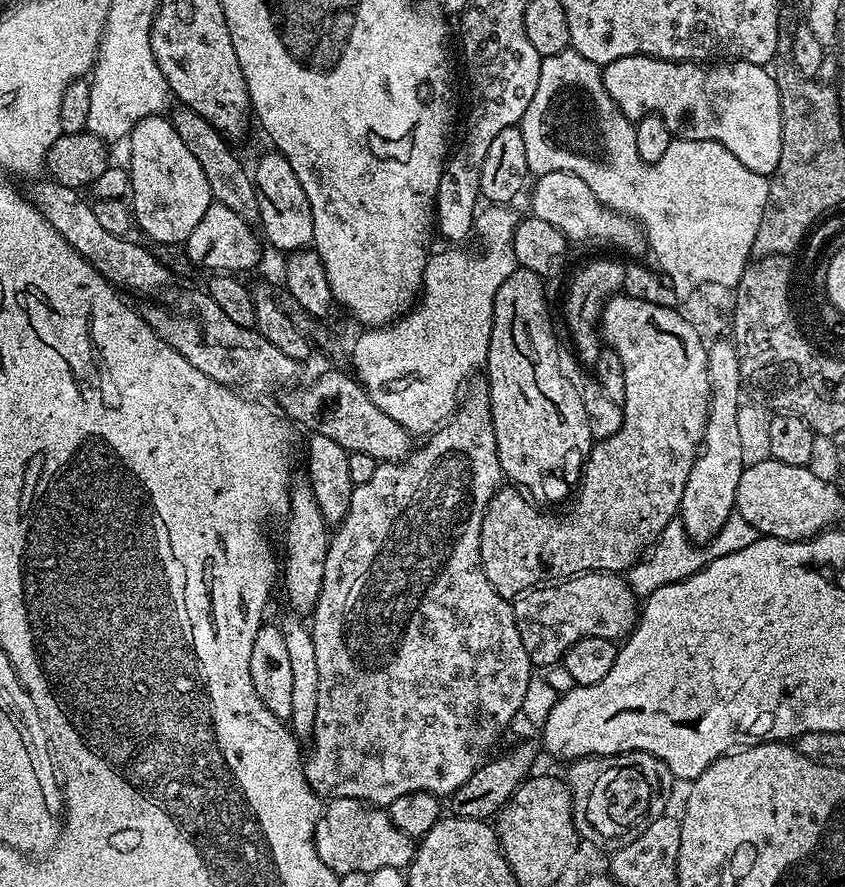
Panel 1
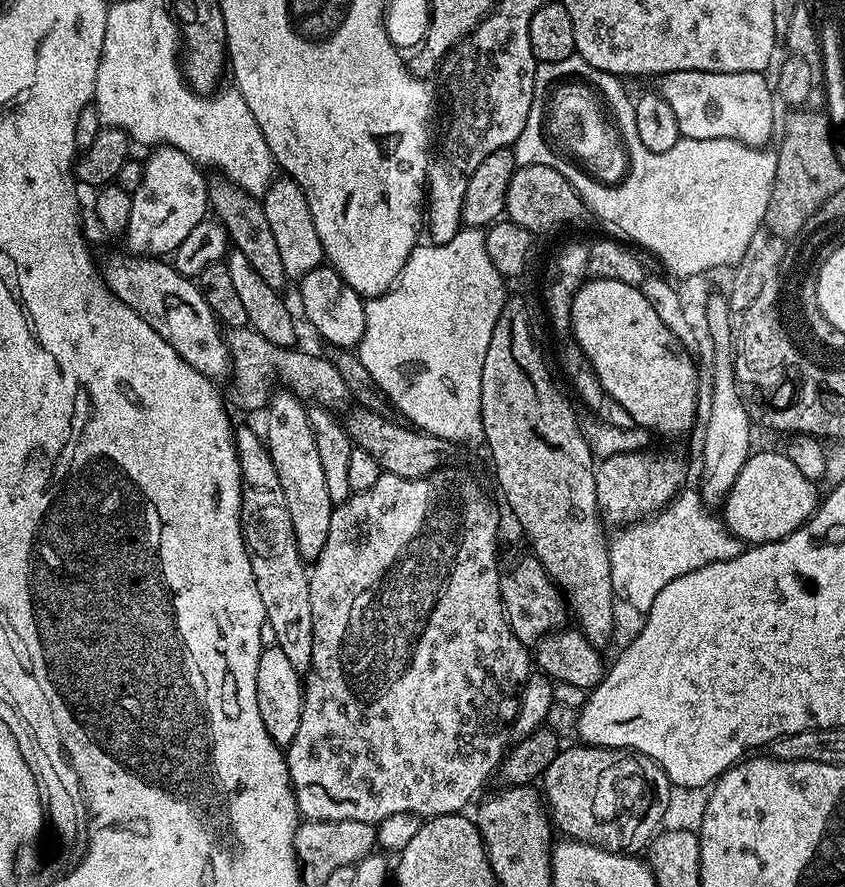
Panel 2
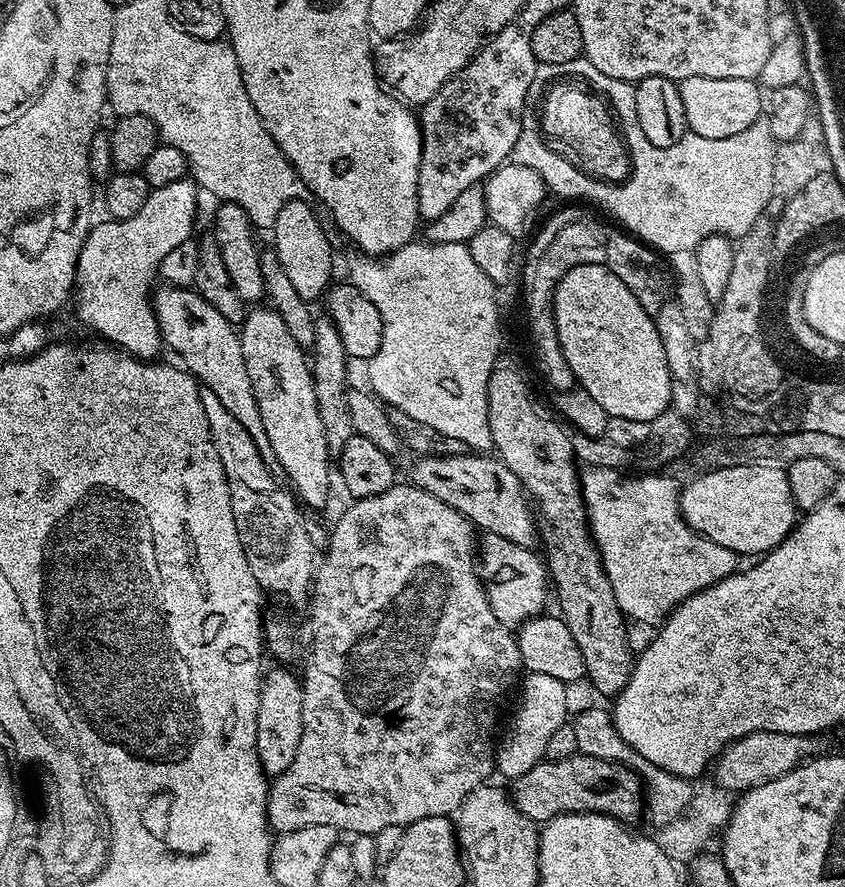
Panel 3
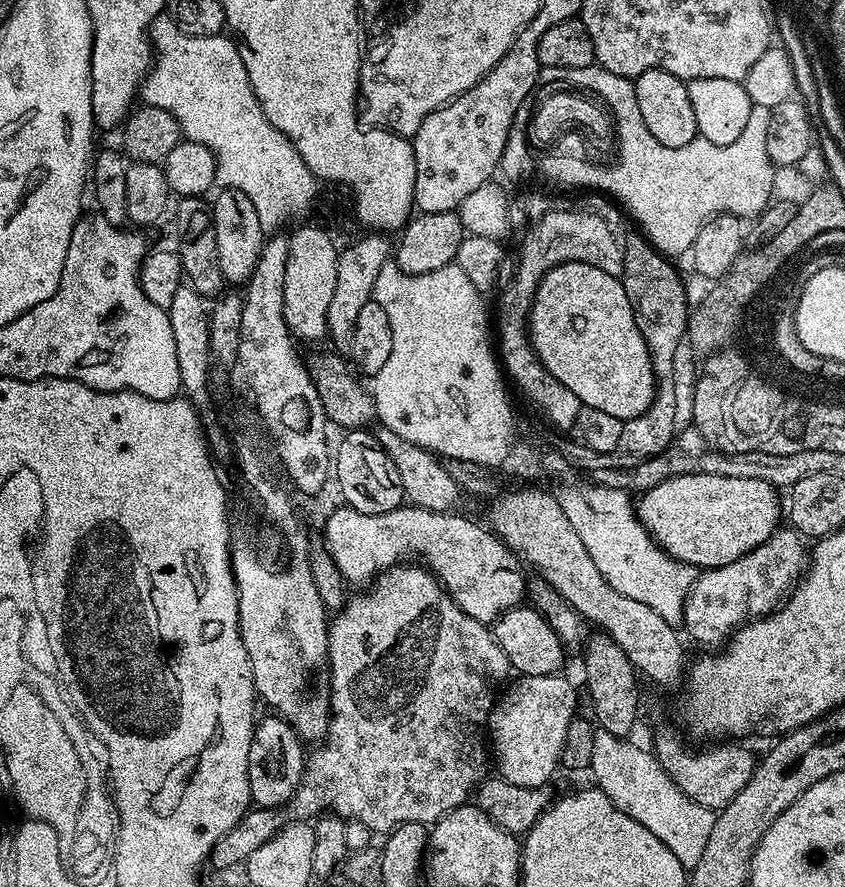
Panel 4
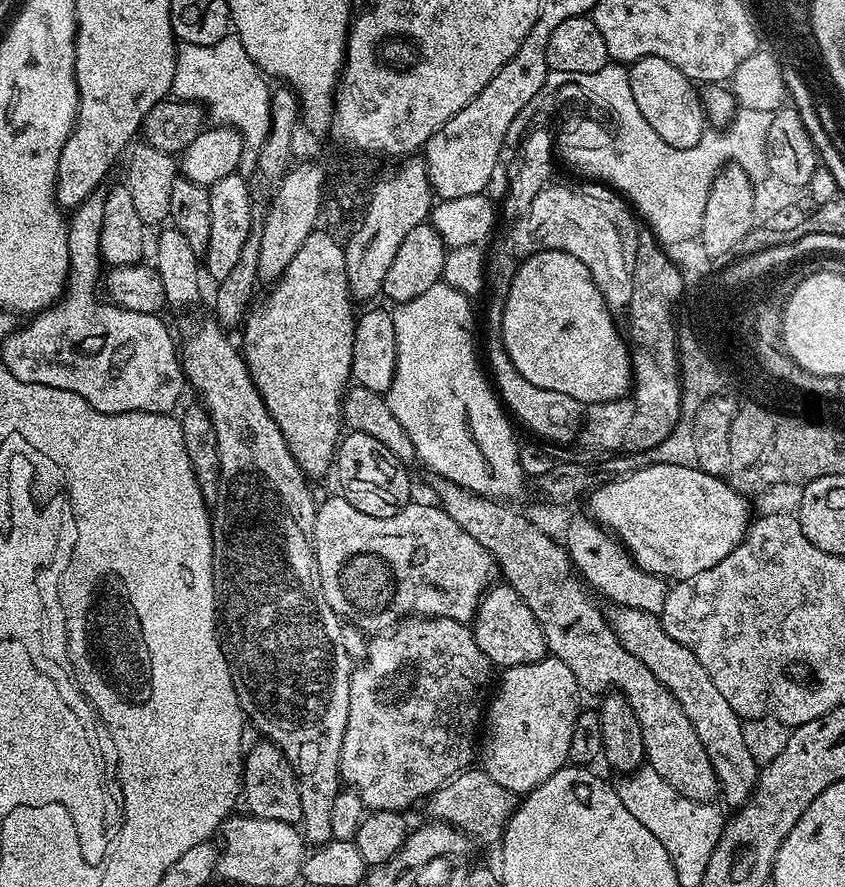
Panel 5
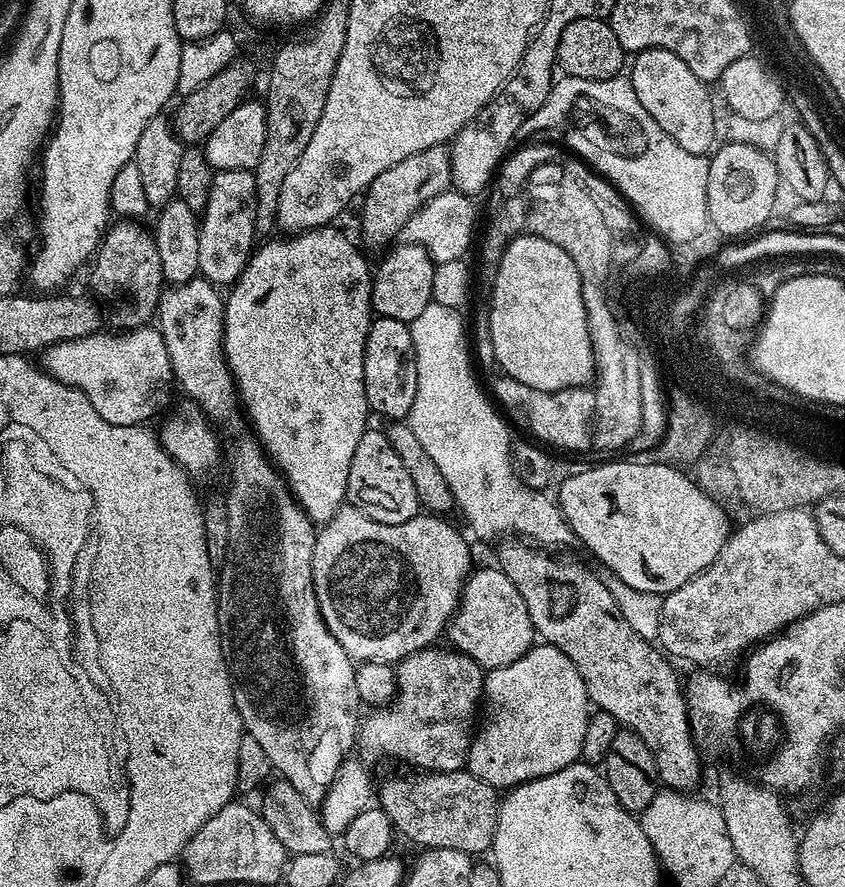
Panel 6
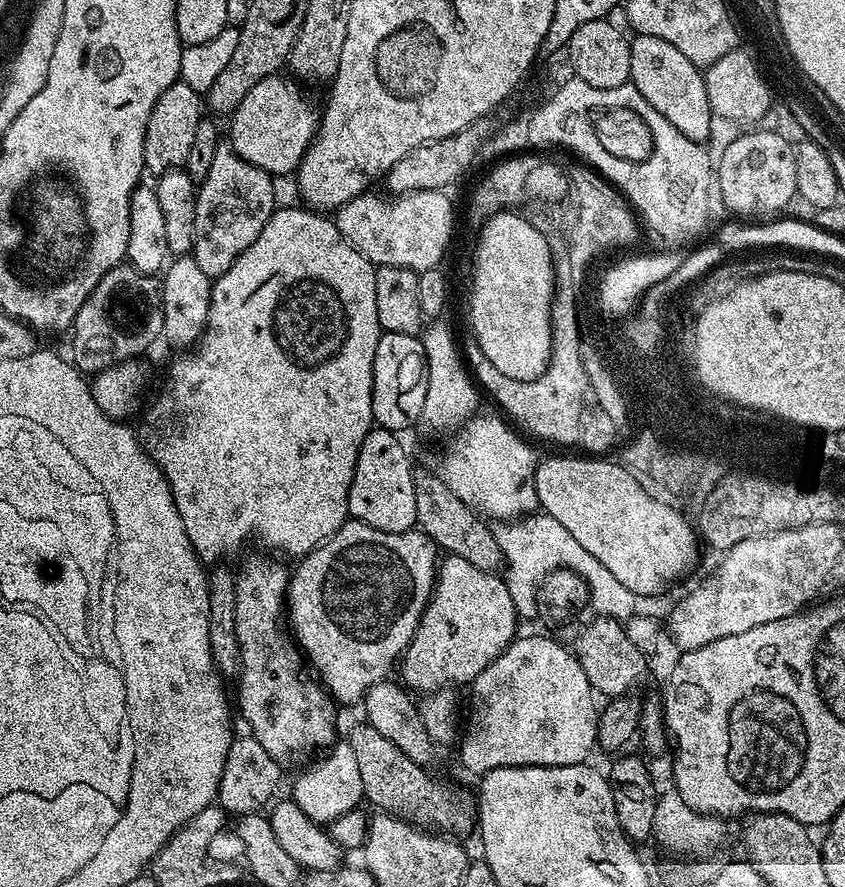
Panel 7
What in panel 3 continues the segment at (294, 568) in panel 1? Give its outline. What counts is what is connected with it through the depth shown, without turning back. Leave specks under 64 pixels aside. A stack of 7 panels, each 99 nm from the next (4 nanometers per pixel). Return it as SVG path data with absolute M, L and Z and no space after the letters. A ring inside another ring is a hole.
M256 306L247 313L244 323L239 325L242 358L246 358L246 374L250 374L250 382L254 386L254 398L258 402L258 414L262 414L262 426L266 426L266 438L270 438L270 446L274 446L274 454L278 454L278 462L282 462L282 470L286 470L286 478L297 501L305 509L320 508L328 500L328 491L334 484L334 468L328 465L330 453L326 446L326 434L322 430L322 417L318 414L318 398L314 398L314 382L309 357L305 349L300 347L294 338L290 338L290 330L286 330L286 322L271 306Z

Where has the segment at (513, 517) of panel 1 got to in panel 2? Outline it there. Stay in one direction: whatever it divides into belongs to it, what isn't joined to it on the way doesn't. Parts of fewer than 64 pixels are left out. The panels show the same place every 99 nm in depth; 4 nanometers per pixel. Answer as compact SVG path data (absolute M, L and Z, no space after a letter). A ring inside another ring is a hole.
M586 279L573 299L571 339L575 341L575 344L581 348L586 358L592 363L594 370L597 372L598 381L604 387L605 397L621 404L627 413L630 414L630 417L633 418L636 426L652 434L655 434L655 432L665 432L668 436L676 436L679 432L686 431L695 422L696 399L700 396L700 376L696 373L696 368L692 365L691 358L684 353L687 351L682 347L680 341L677 340L675 334L667 328L665 322L662 322L662 319L658 318L657 311L650 306L650 302L643 296L639 287L616 280ZM650 451L620 453L595 465L596 507L609 525L647 520L661 512L685 487L683 462L676 456L655 456Z

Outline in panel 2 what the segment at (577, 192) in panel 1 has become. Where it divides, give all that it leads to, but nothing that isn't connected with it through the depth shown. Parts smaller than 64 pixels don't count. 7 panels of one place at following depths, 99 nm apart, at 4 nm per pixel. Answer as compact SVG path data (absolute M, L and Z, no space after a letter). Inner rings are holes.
M537 164L517 167L506 190L504 207L507 219L533 234L552 232L563 224L572 224L586 212L582 198L576 193L574 186L570 186L570 182L566 182L562 174L558 174L558 170L550 170L550 166Z

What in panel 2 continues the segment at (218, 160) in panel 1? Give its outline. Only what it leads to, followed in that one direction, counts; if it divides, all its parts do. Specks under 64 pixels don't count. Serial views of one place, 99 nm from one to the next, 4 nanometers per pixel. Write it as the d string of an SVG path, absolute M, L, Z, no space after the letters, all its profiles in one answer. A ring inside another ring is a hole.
M219 174L213 177L208 180L208 203L215 219L219 220L228 231L228 239L234 245L235 251L246 254L250 266L258 270L266 286L277 290L283 289L283 284L289 283L290 277L286 274L286 266L282 266L278 242L270 230L270 222L266 218L263 203L226 177Z

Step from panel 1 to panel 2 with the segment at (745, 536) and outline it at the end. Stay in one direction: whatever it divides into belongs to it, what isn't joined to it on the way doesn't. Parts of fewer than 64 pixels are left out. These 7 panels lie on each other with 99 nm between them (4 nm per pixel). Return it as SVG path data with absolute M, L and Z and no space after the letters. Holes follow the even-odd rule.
M688 486L680 491L661 512L649 516L647 520L638 520L635 524L625 524L619 529L616 537L611 537L608 545L610 554L610 578L612 590L617 601L625 600L634 611L646 614L658 598L658 593L666 587L674 578L682 578L682 574L690 574L707 564L713 564L719 560L738 558L738 554L744 551L744 541L738 539L729 529L723 519L712 516L704 516L706 505L700 498L699 491L695 487Z

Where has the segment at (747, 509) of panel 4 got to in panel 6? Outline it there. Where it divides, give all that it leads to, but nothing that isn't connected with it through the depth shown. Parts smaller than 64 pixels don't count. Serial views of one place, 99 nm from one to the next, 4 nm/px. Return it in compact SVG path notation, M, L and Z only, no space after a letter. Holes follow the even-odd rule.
M612 458L609 460L612 460L609 462L609 464L596 464L593 466L593 468L584 468L581 470L581 472L576 472L573 474L573 476L568 476L565 478L564 481L560 484L560 496L558 495L558 503L560 505L560 512L564 516L564 521L568 523L570 526L570 530L572 531L573 537L577 541L581 540L582 543L585 544L586 547L589 548L590 551L593 552L594 555L597 556L598 559L601 560L602 563L605 564L606 567L608 567L607 571L611 573L613 576L617 576L619 580L622 582L626 582L626 586L634 586L634 590L642 590L643 592L649 592L650 594L654 594L655 596L659 596L661 598L665 597L668 593L678 590L680 586L686 585L686 583L690 582L691 579L694 579L696 575L698 575L700 572L704 572L707 570L709 566L714 562L716 558L718 558L719 552L722 550L724 543L727 542L728 537L730 535L730 527L728 528L728 525L730 525L730 519L727 513L724 512L723 507L721 507L720 504L718 504L715 500L712 499L711 496L708 496L707 493L703 491L703 489L700 488L700 485L698 485L697 481L693 479L691 475L688 476L686 473L687 471L681 470L679 467L673 466L671 463L667 462L657 462L658 464L635 464L634 461L628 460L614 460L618 458Z

